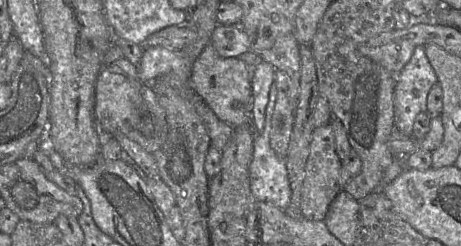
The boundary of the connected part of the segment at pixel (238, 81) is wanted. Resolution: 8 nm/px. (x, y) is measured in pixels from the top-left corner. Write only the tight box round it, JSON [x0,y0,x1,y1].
[190,43,252,127]

